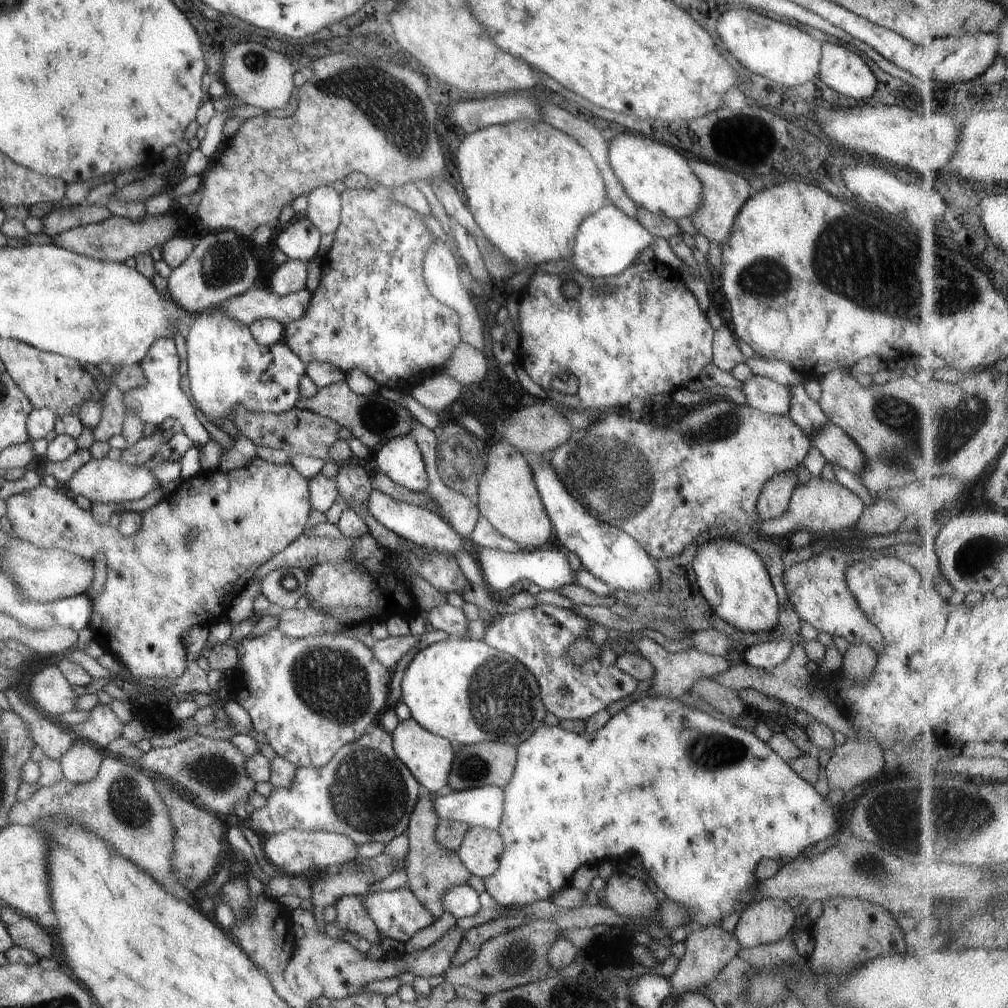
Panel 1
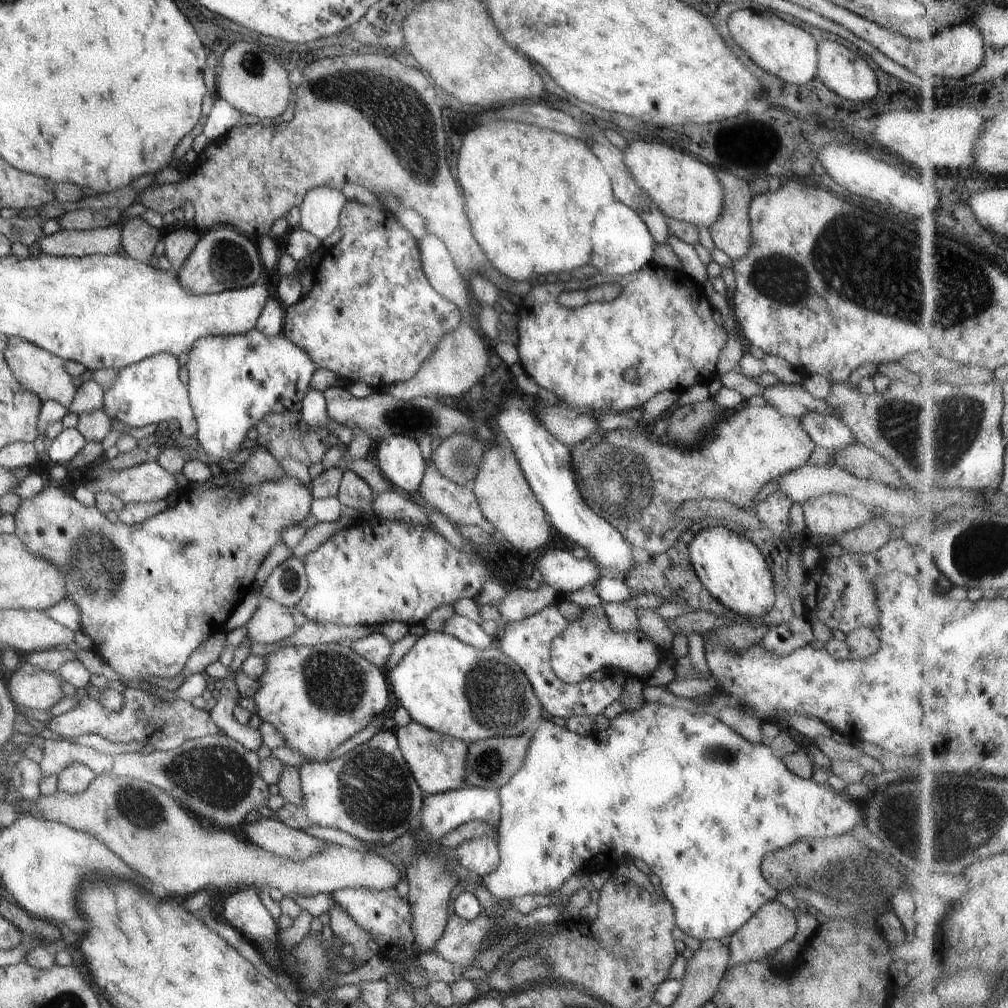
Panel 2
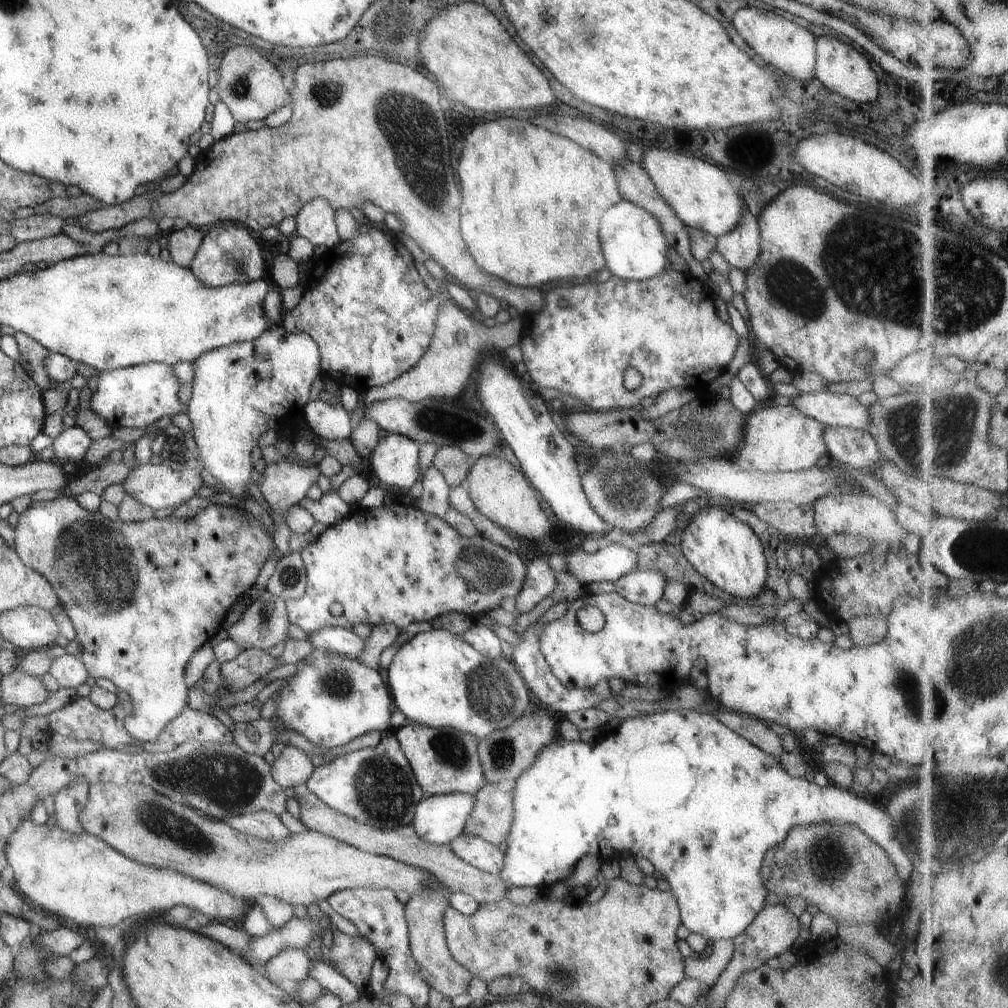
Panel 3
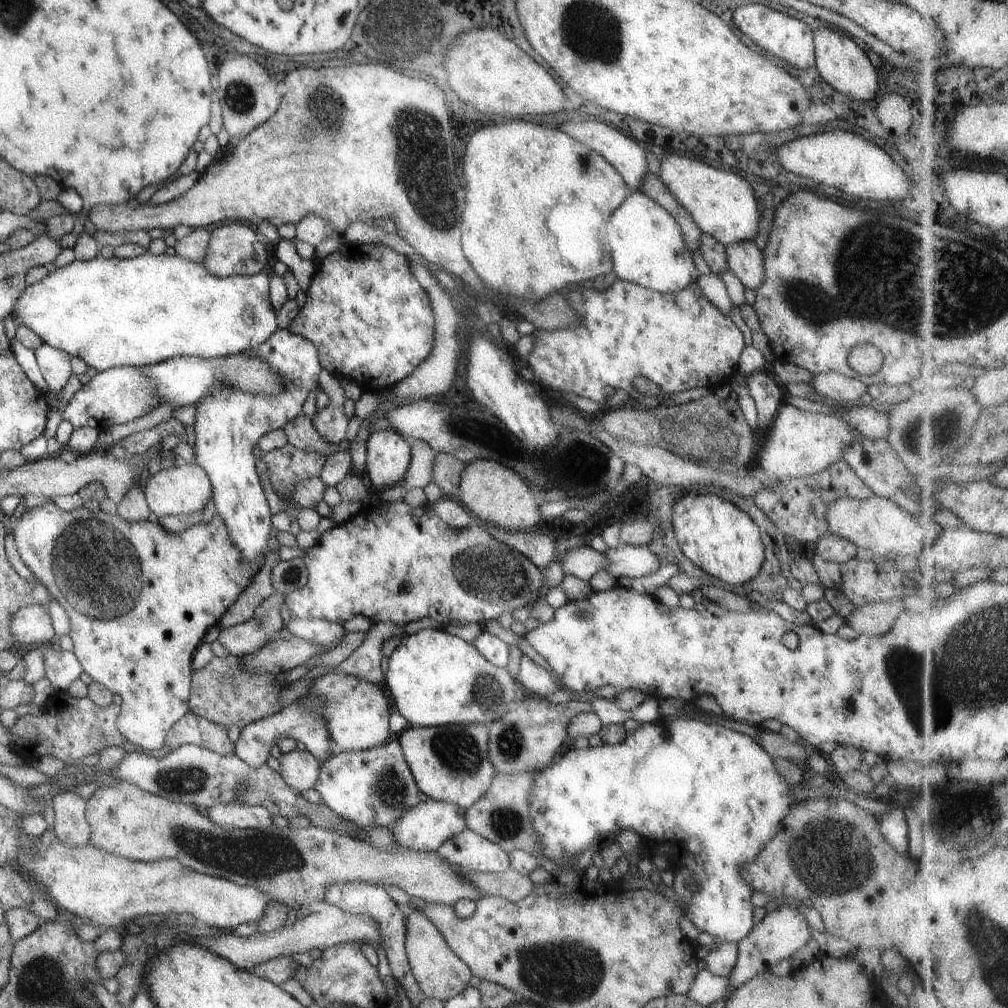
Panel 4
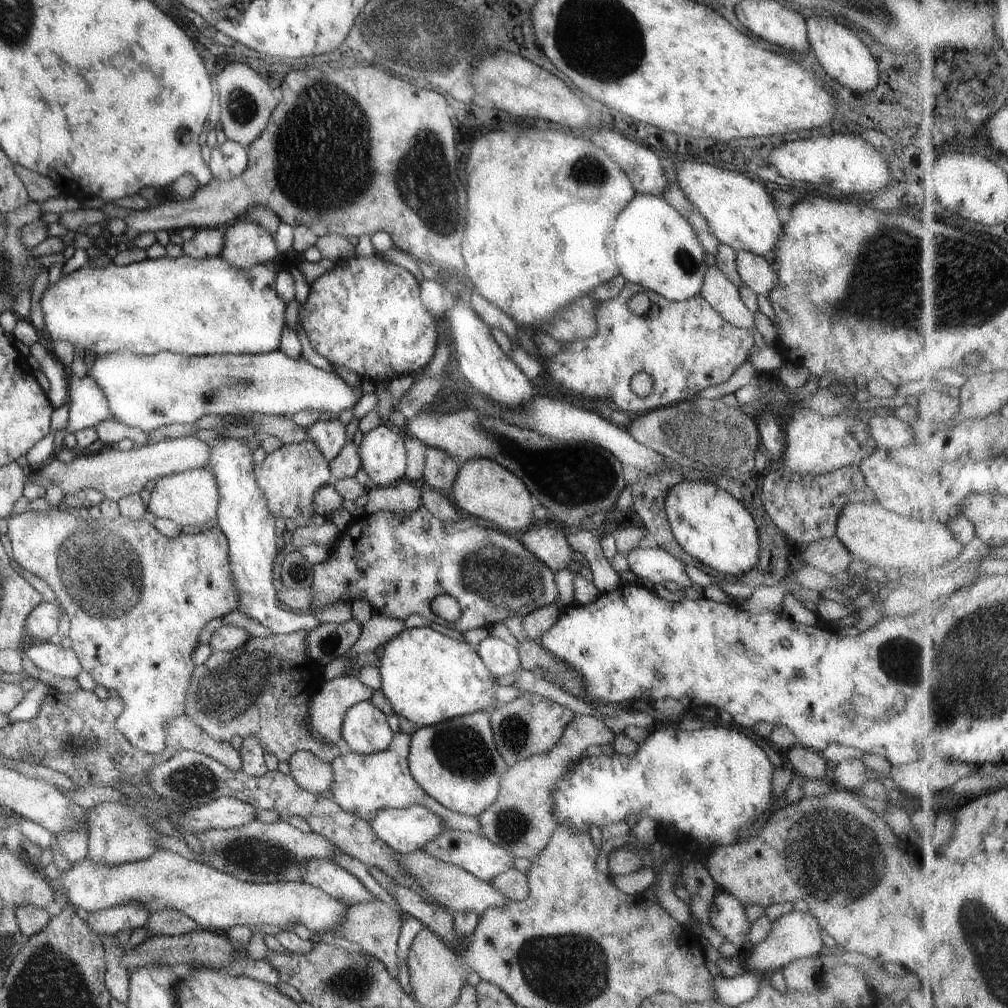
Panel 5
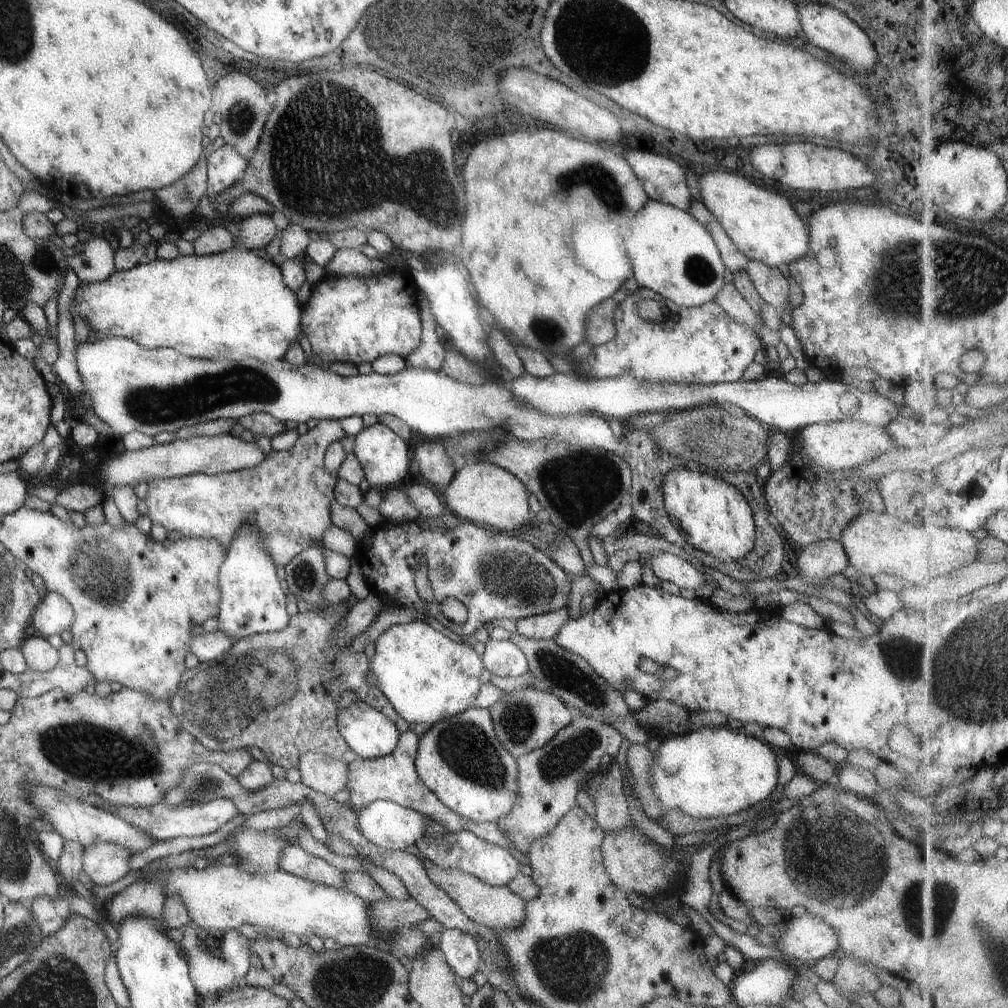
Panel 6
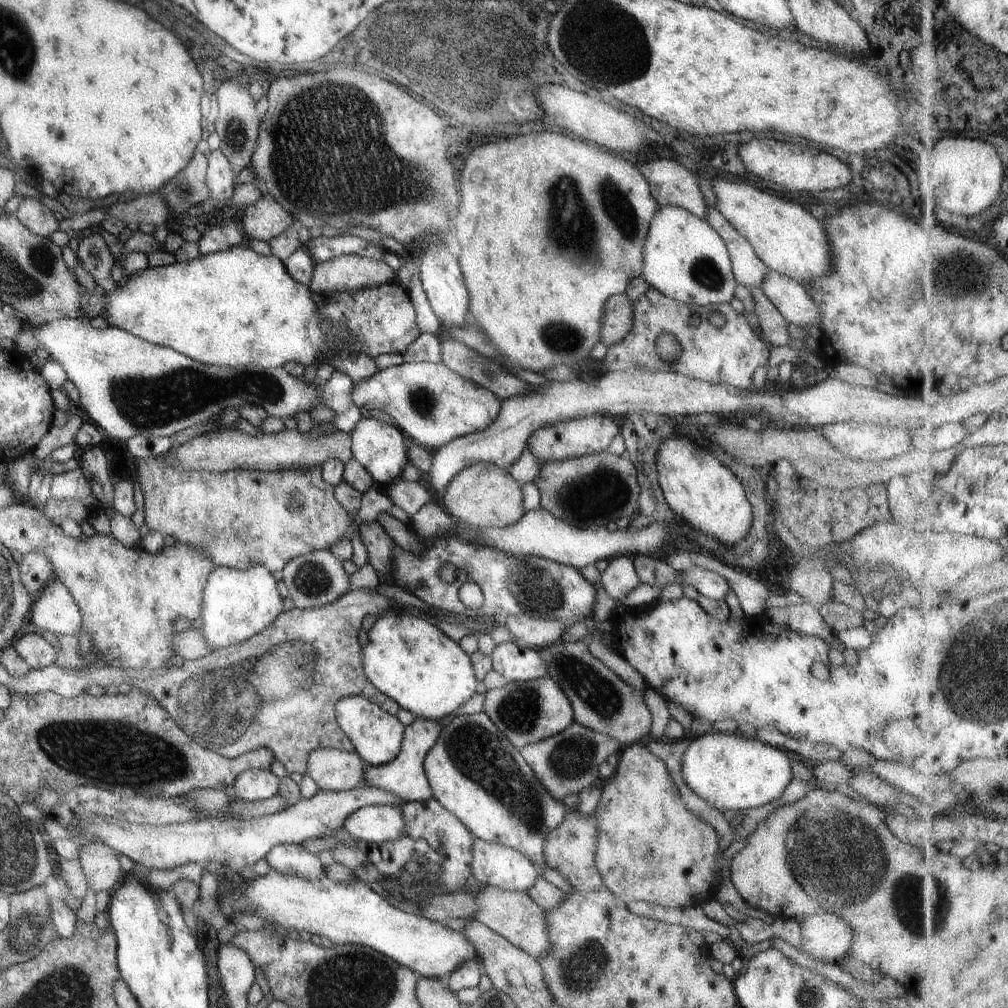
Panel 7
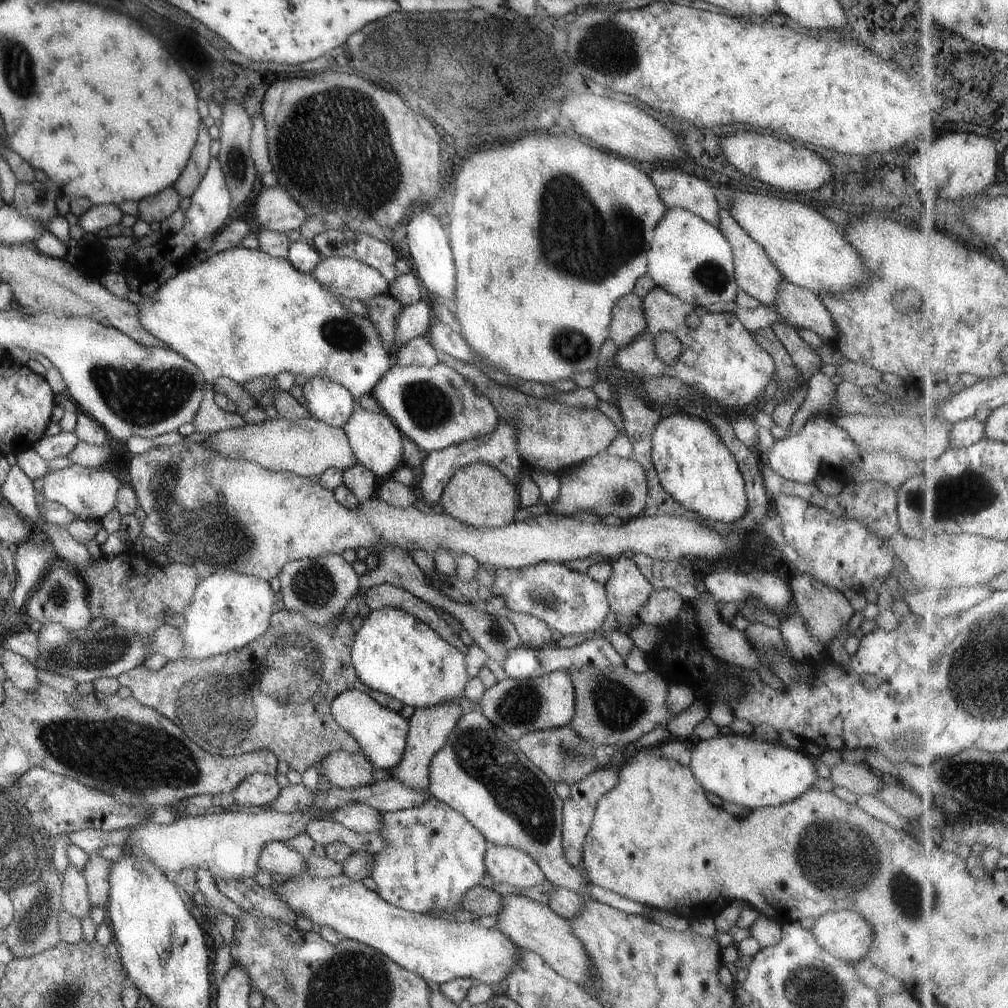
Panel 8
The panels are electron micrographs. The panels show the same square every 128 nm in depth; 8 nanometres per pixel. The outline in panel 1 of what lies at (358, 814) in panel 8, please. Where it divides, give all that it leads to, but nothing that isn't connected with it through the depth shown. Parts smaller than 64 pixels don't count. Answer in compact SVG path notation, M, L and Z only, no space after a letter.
M491 785L451 791L445 796L434 798L433 808L435 808L435 814L440 820L461 821L465 825L497 830L503 812L503 787Z

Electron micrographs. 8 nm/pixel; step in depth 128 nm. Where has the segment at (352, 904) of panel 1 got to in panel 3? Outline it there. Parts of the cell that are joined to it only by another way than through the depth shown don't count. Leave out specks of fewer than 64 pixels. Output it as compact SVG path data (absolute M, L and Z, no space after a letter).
M335 929L332 944L324 950L331 966L344 976L361 995L371 995L369 972L376 954L373 946L363 938L349 936Z

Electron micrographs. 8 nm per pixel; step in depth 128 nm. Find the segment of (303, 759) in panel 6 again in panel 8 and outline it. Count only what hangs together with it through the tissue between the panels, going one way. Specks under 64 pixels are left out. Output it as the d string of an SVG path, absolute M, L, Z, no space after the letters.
M329 752L319 760L316 767L318 774L324 776L331 787L351 789L373 781L374 766L371 766L370 760L361 752Z

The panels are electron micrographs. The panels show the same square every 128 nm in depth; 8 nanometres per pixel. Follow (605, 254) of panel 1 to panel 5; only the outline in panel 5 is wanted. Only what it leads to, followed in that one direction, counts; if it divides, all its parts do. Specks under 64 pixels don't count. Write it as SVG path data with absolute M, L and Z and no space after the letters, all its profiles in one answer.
M636 193L615 218L614 262L626 281L656 292L669 301L689 300L699 293L707 267L693 229L661 197Z

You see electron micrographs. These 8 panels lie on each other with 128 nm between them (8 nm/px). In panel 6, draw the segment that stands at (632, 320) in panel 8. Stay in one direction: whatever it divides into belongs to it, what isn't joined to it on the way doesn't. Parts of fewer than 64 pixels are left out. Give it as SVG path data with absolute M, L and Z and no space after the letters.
M605 297L601 302L591 306L585 314L585 338L587 344L597 346L613 340L615 324L613 324L613 310L618 302Z

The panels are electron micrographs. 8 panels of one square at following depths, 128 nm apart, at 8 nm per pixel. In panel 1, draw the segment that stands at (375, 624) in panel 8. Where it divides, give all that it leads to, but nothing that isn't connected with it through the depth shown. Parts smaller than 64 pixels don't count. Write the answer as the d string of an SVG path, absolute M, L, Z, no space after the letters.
M447 638L419 649L404 669L399 700L406 704L410 718L421 728L463 746L485 741L517 746L543 724L546 710L535 676L521 662L485 642L472 639Z

